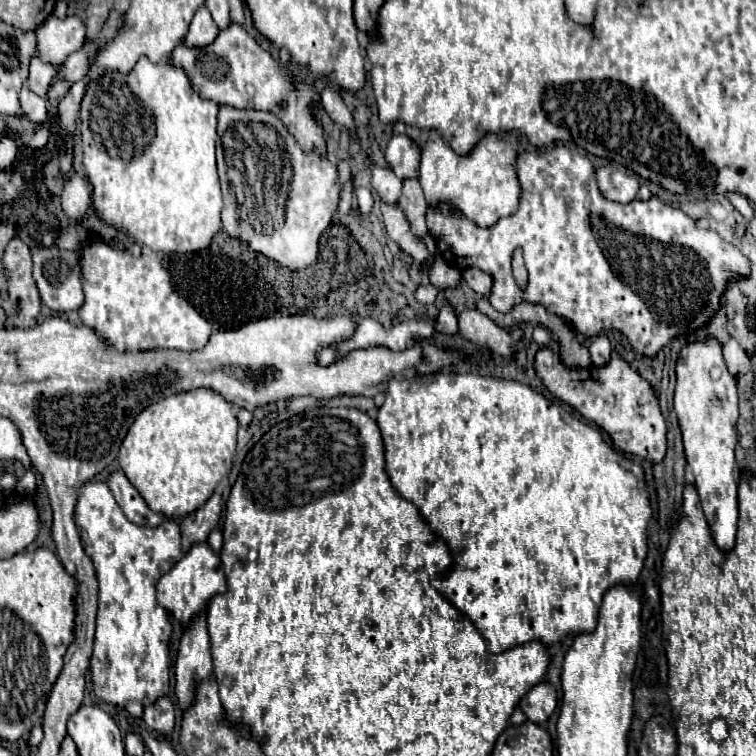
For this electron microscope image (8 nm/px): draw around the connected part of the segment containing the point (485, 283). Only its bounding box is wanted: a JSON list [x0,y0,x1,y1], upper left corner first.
[463,268,493,296]

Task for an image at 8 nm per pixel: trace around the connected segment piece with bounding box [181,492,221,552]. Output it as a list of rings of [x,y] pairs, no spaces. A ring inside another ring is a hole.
[[[215,492],[199,510],[183,518],[181,522],[183,552],[187,552],[197,542],[205,542],[211,530],[217,526],[219,518],[221,518],[221,494]]]

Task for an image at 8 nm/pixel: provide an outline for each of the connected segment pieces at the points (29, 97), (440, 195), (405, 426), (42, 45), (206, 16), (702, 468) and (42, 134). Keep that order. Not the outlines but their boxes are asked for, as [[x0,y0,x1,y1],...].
[[19,90,47,124],[419,130,521,228],[377,372,653,654],[35,14,85,64],[185,6,219,48],[675,340,737,554],[30,126,49,150]]

